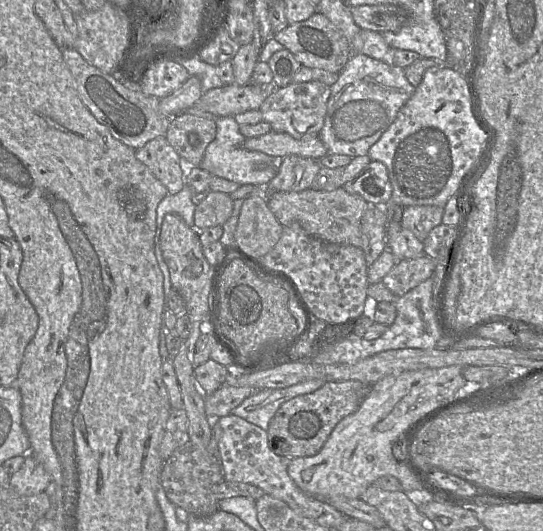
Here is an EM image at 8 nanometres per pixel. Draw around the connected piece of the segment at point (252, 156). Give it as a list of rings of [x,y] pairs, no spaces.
[[[234,116],[216,118],[216,128],[216,137],[206,148],[199,168],[239,185],[265,186],[276,176],[279,171],[278,159],[259,151],[245,149],[243,144],[246,138],[240,133],[240,125]]]

